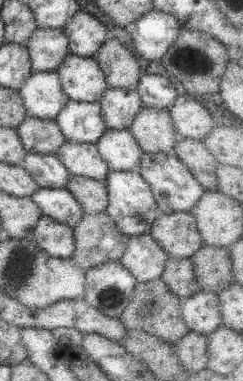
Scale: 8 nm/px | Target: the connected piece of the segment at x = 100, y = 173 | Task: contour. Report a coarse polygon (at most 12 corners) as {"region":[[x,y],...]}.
{"region":[[65,140],[56,157],[71,175],[107,184],[96,143]]}

